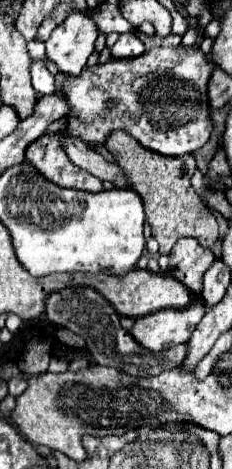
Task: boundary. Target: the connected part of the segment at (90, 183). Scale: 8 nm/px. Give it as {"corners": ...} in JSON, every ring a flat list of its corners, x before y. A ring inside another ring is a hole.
{"corners":[[59,133,39,137,27,147,25,159,31,165,35,165,51,183,59,187,71,187,71,189,91,191,91,193,103,191,103,183,97,177,93,177,85,169,79,169,69,161,59,141,61,141]]}

